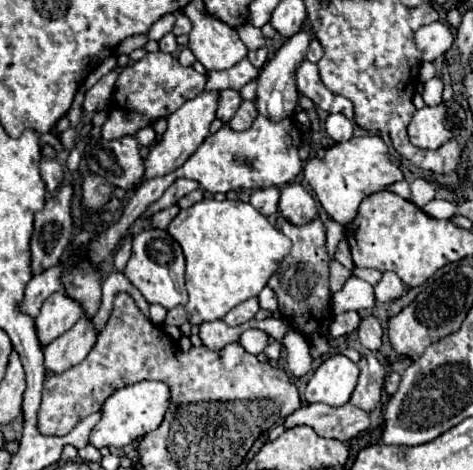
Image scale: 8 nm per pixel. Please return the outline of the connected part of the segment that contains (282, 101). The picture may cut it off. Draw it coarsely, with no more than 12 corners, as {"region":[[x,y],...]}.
{"region":[[311,26],[285,40],[261,68],[259,114],[293,116],[295,68],[315,34]]}

